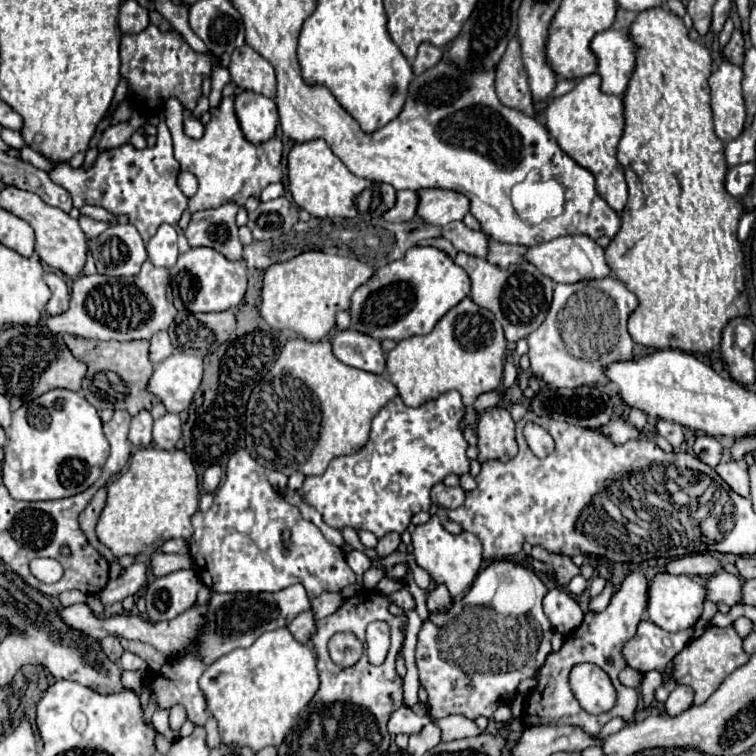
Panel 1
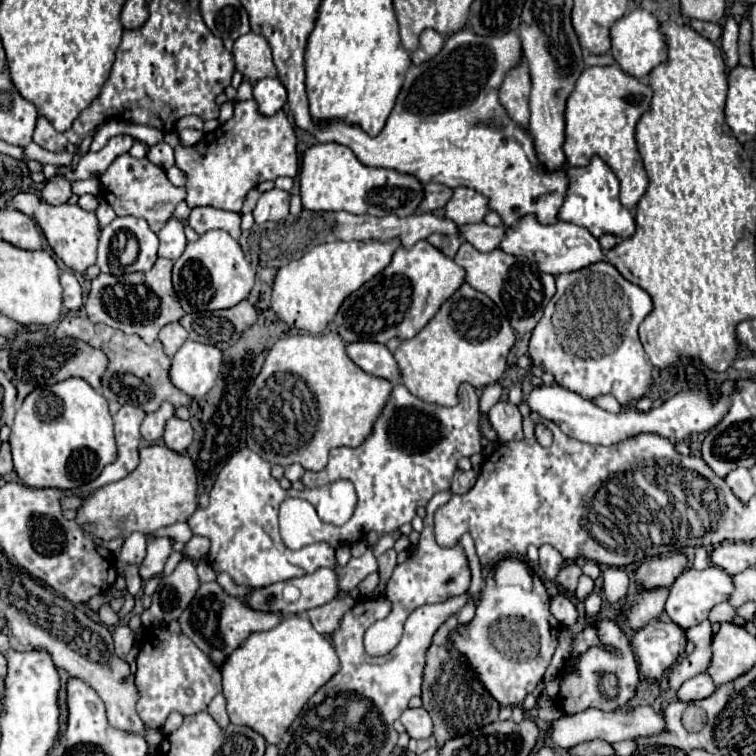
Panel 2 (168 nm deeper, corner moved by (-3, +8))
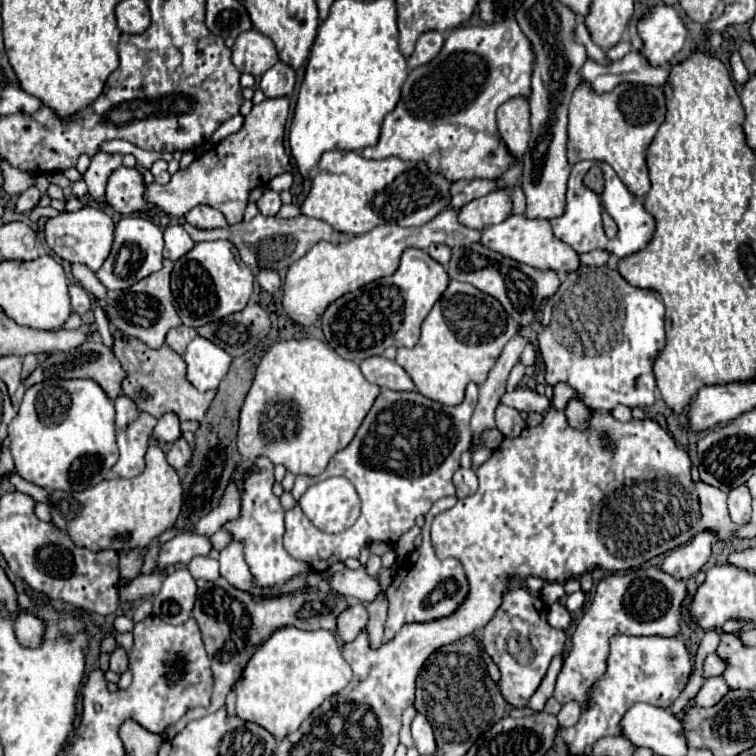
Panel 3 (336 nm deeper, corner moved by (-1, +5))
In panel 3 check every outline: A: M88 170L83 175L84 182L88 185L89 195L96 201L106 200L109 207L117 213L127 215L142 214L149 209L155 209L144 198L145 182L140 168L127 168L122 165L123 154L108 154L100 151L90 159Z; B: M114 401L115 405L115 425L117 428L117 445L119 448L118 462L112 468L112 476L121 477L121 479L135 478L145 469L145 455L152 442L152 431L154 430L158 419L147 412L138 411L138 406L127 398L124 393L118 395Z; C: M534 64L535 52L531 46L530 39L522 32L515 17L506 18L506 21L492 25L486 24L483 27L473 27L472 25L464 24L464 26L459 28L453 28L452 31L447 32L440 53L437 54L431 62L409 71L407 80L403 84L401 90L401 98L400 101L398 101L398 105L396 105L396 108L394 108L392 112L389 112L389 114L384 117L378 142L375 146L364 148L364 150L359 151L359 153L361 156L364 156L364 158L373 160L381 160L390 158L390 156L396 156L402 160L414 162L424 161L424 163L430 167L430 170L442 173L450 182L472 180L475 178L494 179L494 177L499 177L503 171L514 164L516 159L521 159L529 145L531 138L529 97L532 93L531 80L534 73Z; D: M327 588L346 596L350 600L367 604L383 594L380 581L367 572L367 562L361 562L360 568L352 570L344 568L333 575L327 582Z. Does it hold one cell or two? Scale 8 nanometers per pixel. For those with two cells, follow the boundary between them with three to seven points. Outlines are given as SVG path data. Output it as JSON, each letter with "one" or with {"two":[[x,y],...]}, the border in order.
{"A":{"two":[[121,165],[107,179],[104,199]]},"B":{"two":[[141,412],[123,429],[117,431]]},"C":{"two":[[528,98],[522,94],[511,97],[496,110],[497,131],[507,149],[516,158]]},"D":"one"}

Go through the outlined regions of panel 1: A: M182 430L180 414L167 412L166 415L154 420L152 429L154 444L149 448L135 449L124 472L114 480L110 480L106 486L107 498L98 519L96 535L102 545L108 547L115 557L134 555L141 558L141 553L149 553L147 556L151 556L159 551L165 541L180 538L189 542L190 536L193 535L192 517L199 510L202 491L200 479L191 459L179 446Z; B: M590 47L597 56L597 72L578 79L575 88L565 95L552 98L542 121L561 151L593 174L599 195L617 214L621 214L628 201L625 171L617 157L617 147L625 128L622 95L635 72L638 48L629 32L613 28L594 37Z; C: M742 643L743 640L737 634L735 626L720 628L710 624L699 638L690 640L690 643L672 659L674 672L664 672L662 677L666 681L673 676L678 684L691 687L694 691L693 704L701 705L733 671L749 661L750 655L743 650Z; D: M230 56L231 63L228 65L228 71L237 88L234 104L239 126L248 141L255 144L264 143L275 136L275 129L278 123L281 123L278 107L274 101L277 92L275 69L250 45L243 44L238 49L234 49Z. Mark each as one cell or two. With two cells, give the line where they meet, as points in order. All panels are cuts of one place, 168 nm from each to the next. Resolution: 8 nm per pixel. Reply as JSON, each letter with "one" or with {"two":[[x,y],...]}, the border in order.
{"A":{"two":[[153,445],[167,450],[179,446]]},"B":{"two":[[597,71],[601,80],[600,88],[604,92],[621,95]]},"C":"one","D":{"two":[[237,91],[240,89],[254,90],[273,99]]}}

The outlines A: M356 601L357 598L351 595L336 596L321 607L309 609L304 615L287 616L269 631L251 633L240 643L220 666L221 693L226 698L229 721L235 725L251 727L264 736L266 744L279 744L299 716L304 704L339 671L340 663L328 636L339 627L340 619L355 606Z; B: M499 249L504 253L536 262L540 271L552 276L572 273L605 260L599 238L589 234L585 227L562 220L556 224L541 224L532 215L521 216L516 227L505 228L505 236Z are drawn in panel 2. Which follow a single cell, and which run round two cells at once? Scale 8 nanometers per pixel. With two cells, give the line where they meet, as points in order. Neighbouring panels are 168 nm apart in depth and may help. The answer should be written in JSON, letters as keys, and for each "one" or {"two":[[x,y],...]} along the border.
{"A":{"two":[[304,615],[317,632],[327,637]]},"B":"one"}

